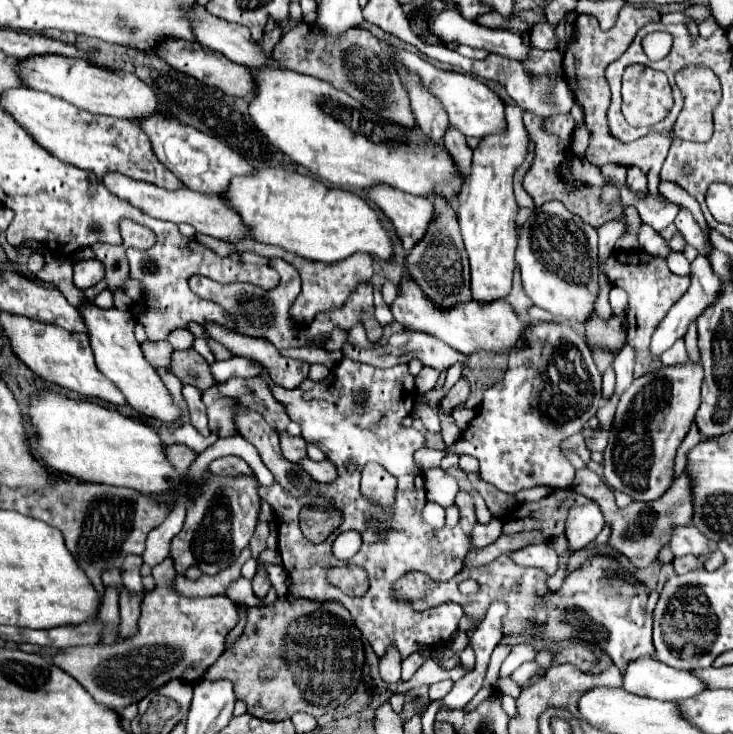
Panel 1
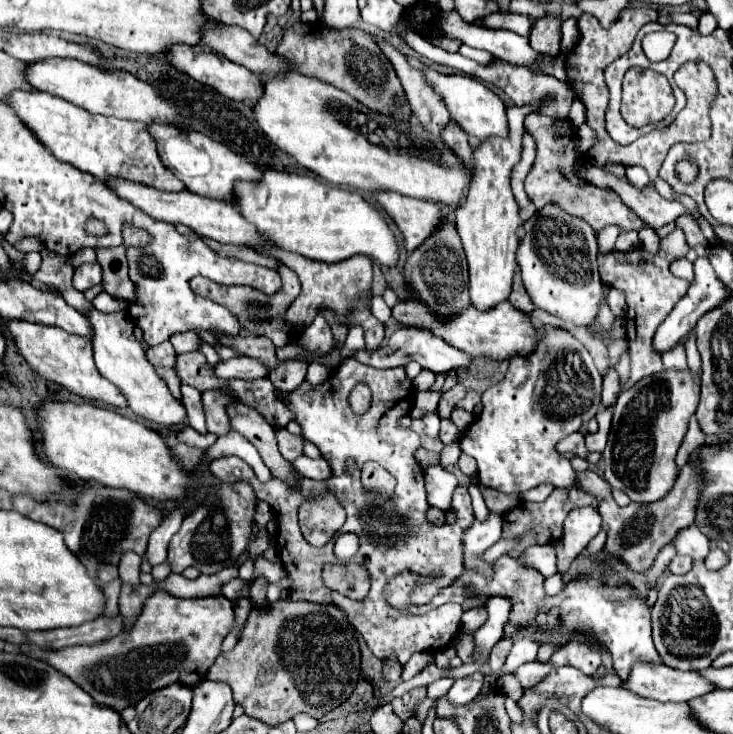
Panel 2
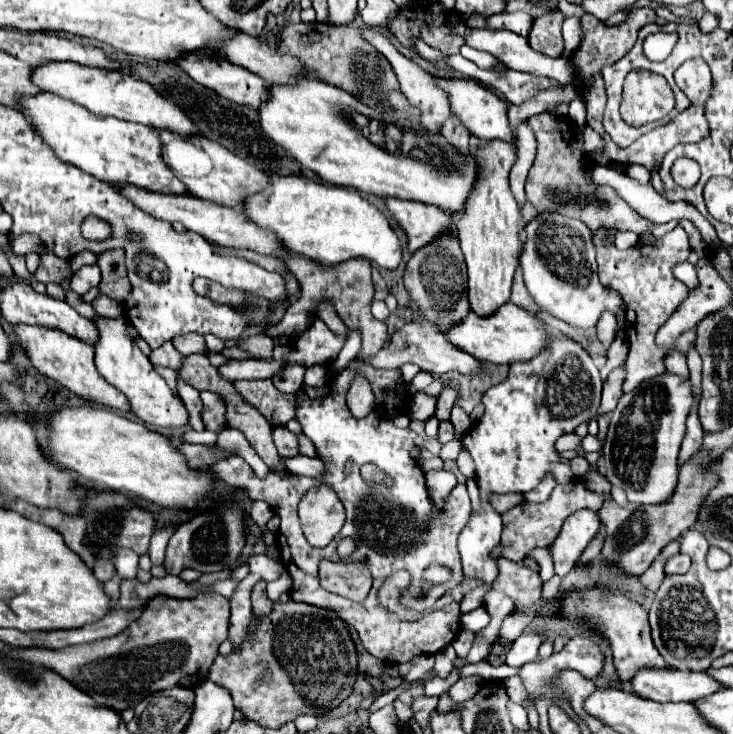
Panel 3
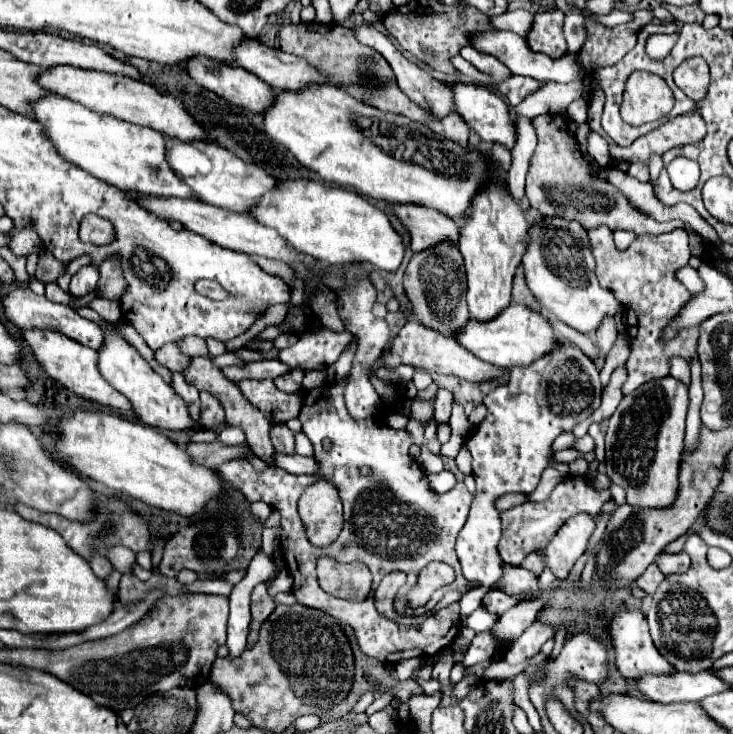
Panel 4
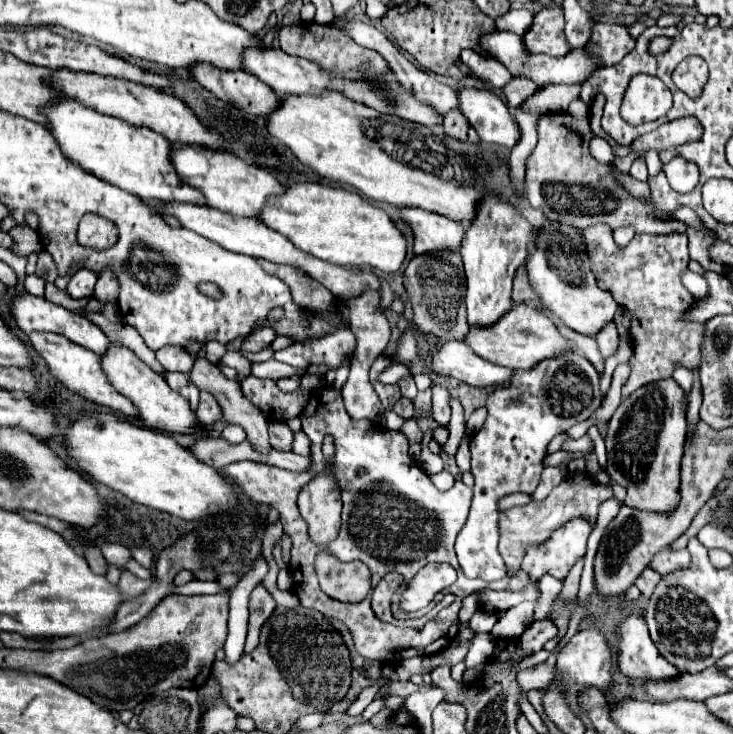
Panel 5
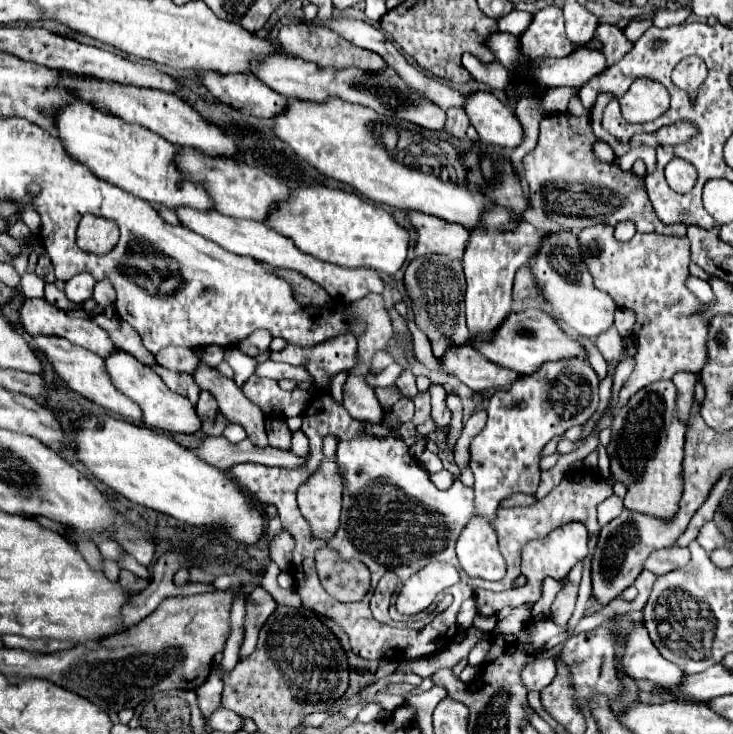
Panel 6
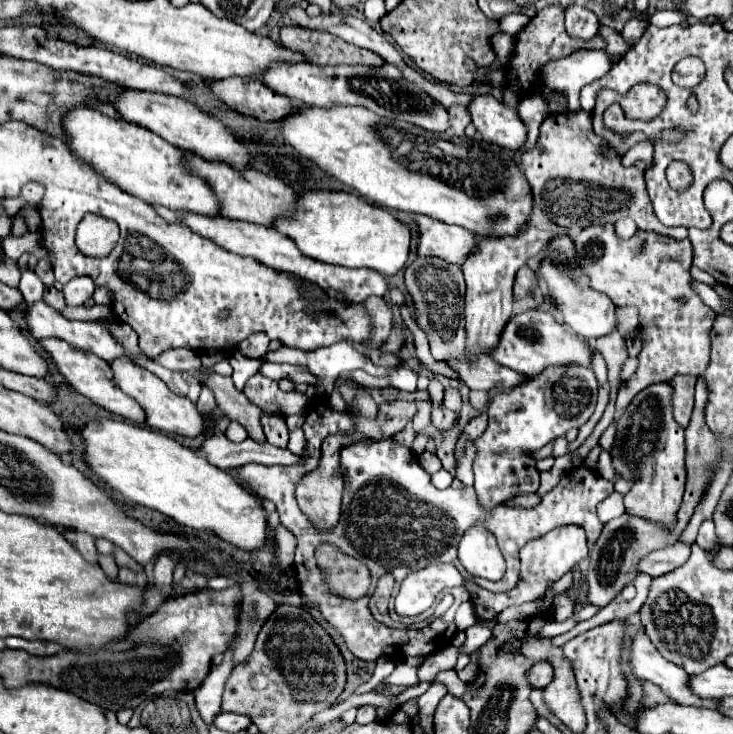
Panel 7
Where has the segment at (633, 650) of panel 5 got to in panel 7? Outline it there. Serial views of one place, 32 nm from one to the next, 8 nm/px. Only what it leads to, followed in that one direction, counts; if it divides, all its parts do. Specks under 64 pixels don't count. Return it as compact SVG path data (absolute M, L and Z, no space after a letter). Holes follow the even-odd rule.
M640 630L632 638L632 648L630 648L630 658L628 664L634 672L636 678L640 680L650 680L658 684L664 694L678 702L678 704L688 704L688 706L704 706L704 708L716 708L716 700L700 700L688 690L688 674L668 662L650 642L644 630Z

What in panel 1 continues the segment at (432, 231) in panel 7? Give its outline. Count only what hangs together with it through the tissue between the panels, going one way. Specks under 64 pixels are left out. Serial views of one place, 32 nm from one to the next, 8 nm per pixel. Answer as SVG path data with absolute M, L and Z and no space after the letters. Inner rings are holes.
M374 184L372 188L366 188L366 194L388 216L404 250L410 252L432 220L432 202L424 196L414 196L388 184Z

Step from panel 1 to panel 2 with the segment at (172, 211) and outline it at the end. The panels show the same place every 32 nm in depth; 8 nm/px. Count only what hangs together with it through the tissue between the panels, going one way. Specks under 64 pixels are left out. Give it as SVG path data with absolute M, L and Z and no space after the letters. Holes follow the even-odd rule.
M108 178L106 180L108 188L112 192L116 192L120 198L128 200L130 204L134 204L136 208L140 208L142 212L146 212L148 216L156 218L156 220L164 220L164 222L172 222L172 224L186 224L190 226L196 234L200 236L208 236L212 240L218 240L222 244L234 244L234 246L270 246L270 242L266 242L264 238L258 236L256 228L252 228L252 224L248 224L240 212L224 202L224 200L212 200L200 194L194 194L190 190L182 190L182 192L164 192L146 184L138 184L126 178Z

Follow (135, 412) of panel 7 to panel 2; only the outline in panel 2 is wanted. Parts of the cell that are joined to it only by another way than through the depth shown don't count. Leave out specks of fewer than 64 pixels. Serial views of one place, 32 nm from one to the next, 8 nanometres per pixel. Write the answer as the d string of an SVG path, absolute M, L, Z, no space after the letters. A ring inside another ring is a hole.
M6 320L8 332L14 338L14 344L20 352L20 356L30 364L30 368L44 376L46 380L52 380L66 390L88 398L88 400L100 400L116 408L126 408L124 394L110 384L100 372L96 372L96 364L92 360L92 344L88 338L78 336L78 334L68 334L62 328L56 326L44 326L44 324L30 324L26 320Z

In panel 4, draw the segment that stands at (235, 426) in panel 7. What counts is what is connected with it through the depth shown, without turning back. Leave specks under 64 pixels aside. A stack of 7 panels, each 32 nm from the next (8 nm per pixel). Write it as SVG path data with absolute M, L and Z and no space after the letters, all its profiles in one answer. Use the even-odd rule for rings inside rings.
M226 428L218 434L218 440L222 440L224 446L240 446L240 444L246 444L246 438L244 438L244 432L240 428Z

